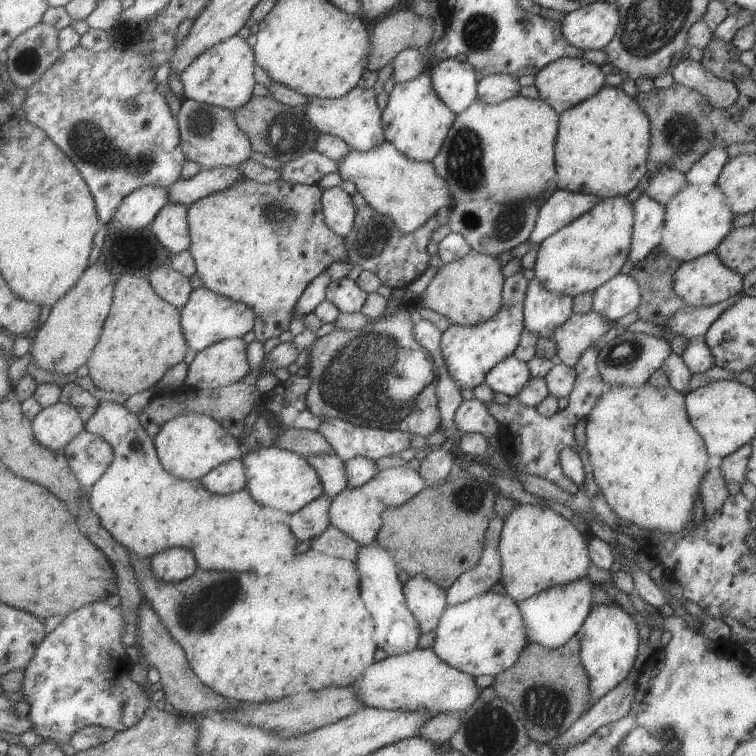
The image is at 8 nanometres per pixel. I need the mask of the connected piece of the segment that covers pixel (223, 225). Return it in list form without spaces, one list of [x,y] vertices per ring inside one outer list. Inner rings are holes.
[[[244,178],[239,179],[234,185],[215,194],[203,197],[201,200],[195,201],[188,208],[188,221],[190,231],[192,232],[192,246],[189,248],[196,258],[198,272],[205,283],[205,287],[222,294],[223,296],[232,298],[234,301],[239,301],[249,306],[252,306],[257,313],[256,326],[254,328],[255,339],[261,343],[271,340],[273,337],[278,337],[287,332],[291,328],[291,320],[296,311],[297,303],[304,292],[308,290],[309,285],[320,274],[323,274],[334,262],[349,261],[348,252],[346,249],[345,239],[333,232],[326,223],[323,206],[323,190],[314,185],[293,184],[283,179],[271,181],[270,183],[259,183],[255,180]]]

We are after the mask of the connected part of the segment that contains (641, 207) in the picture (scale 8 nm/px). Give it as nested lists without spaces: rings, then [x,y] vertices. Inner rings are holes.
[[[641,194],[632,203],[632,207],[634,221],[626,260],[634,265],[660,244],[665,209],[664,205],[645,194]]]

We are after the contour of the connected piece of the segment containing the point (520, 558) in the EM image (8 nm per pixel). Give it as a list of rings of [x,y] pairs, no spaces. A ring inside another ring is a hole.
[[[516,504],[503,522],[501,531],[501,580],[515,602],[528,599],[540,590],[569,584],[585,577],[591,565],[587,542],[559,513],[539,505]]]

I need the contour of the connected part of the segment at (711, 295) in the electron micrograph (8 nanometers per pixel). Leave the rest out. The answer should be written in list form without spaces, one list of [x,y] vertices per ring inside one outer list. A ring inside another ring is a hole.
[[[715,251],[705,253],[690,261],[682,262],[672,274],[673,290],[686,305],[692,307],[711,306],[719,304],[729,297],[742,293],[742,275],[729,270],[715,254]]]

